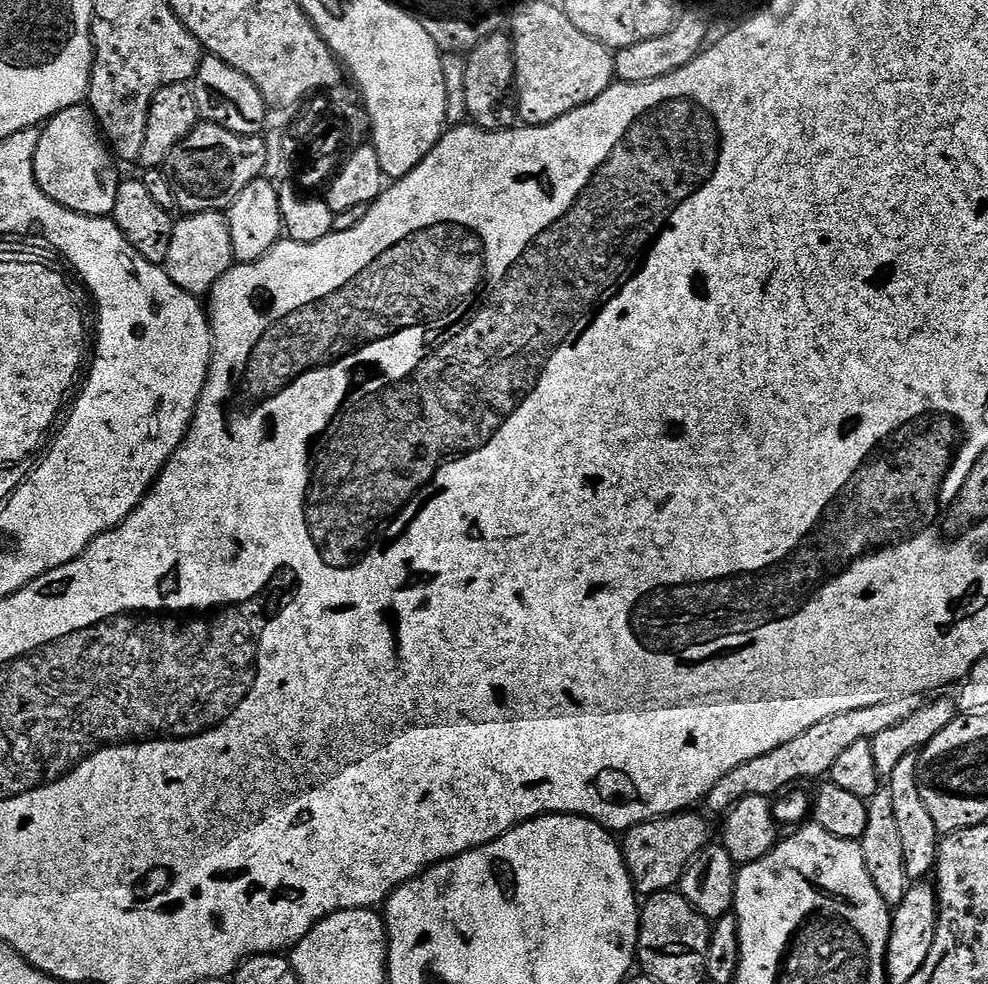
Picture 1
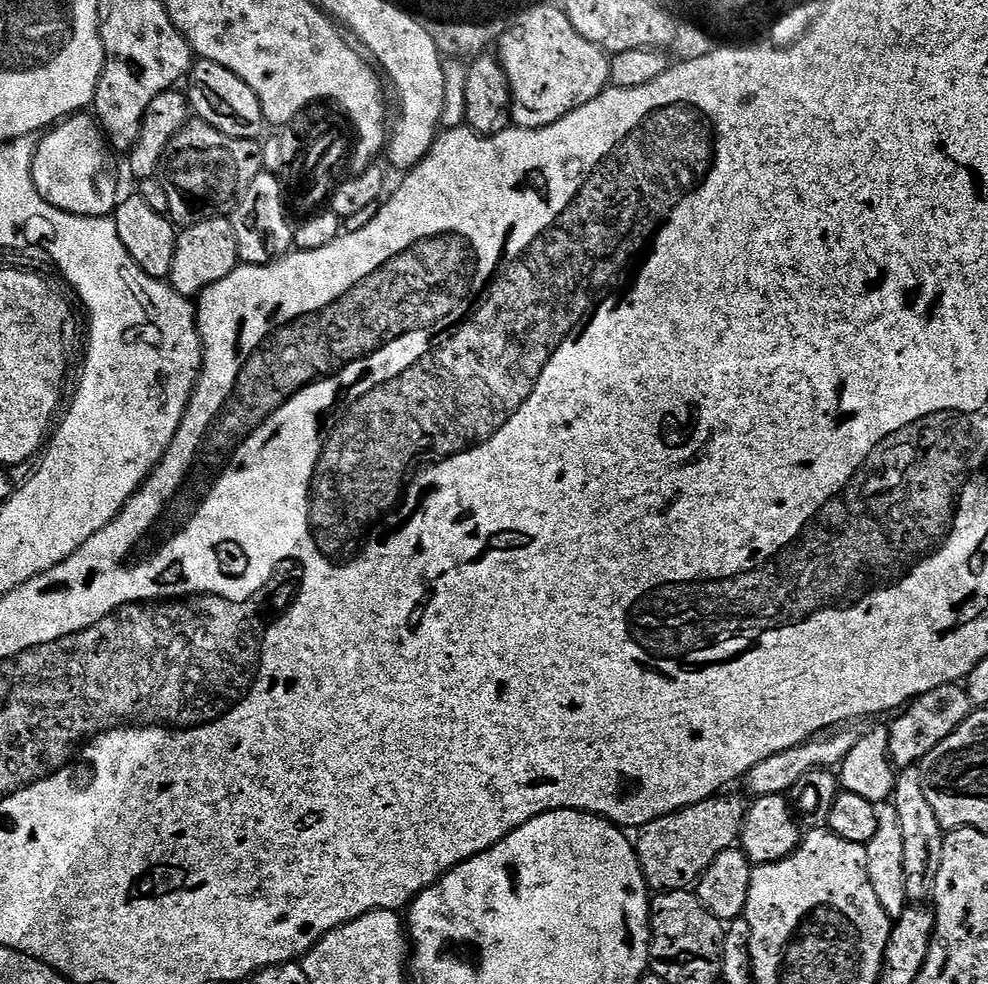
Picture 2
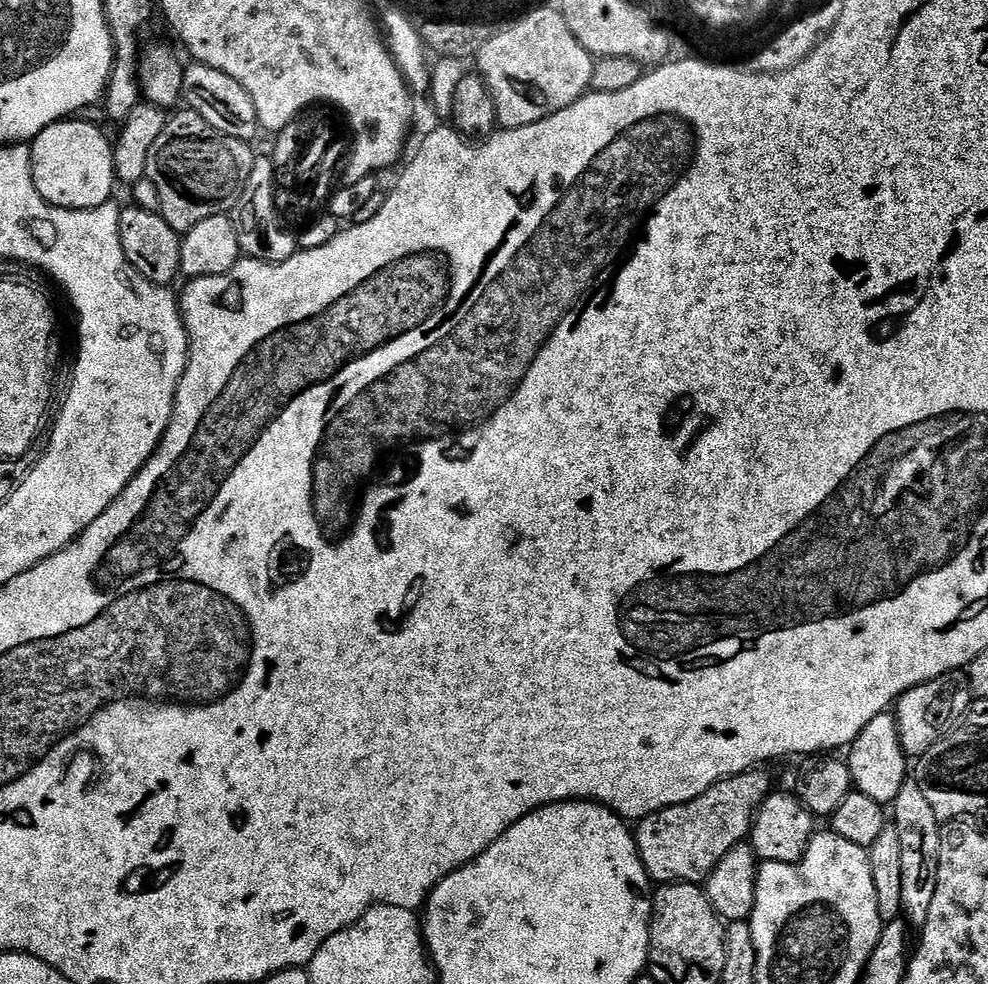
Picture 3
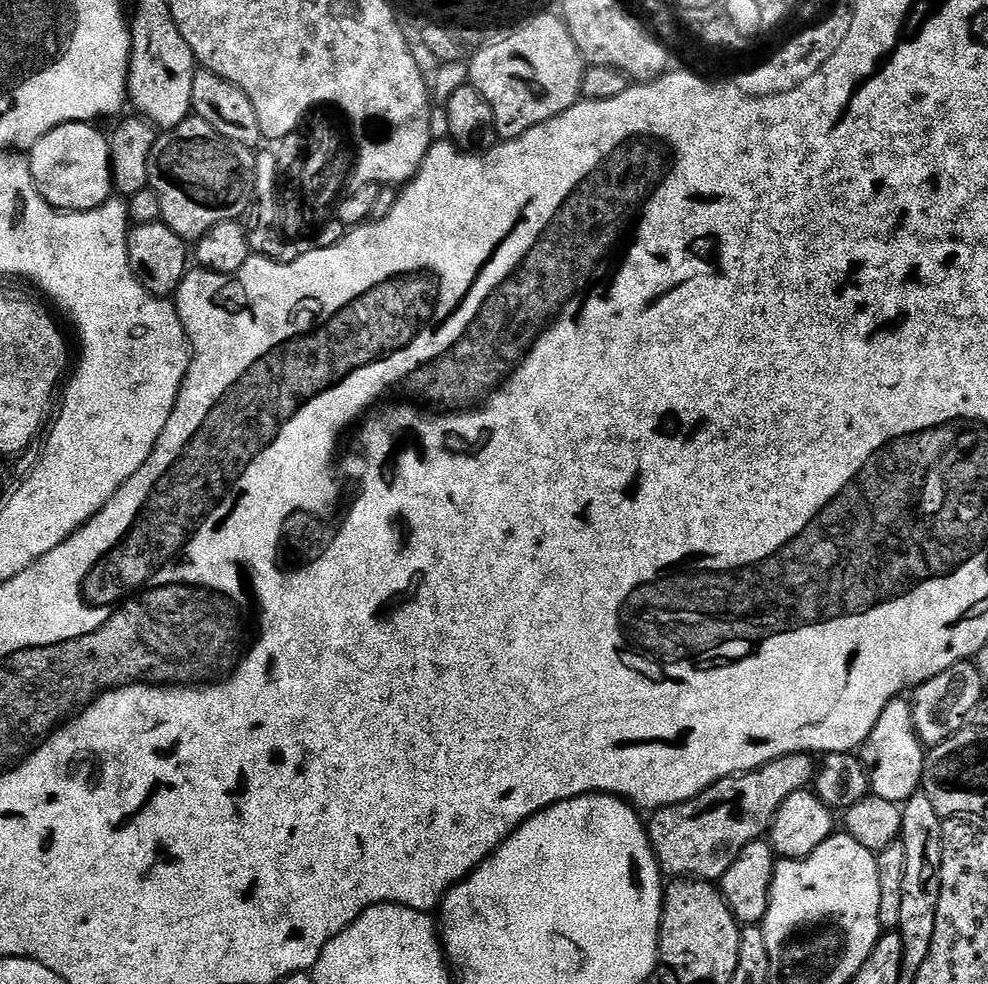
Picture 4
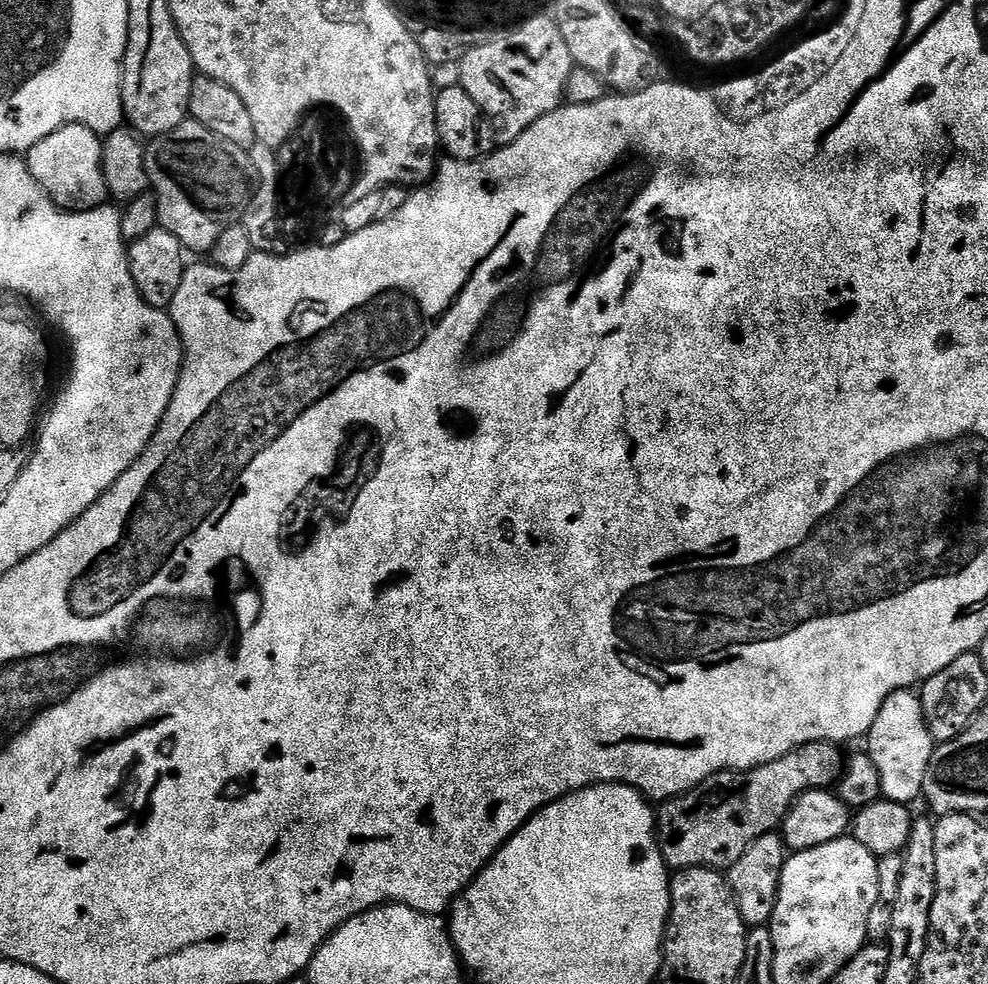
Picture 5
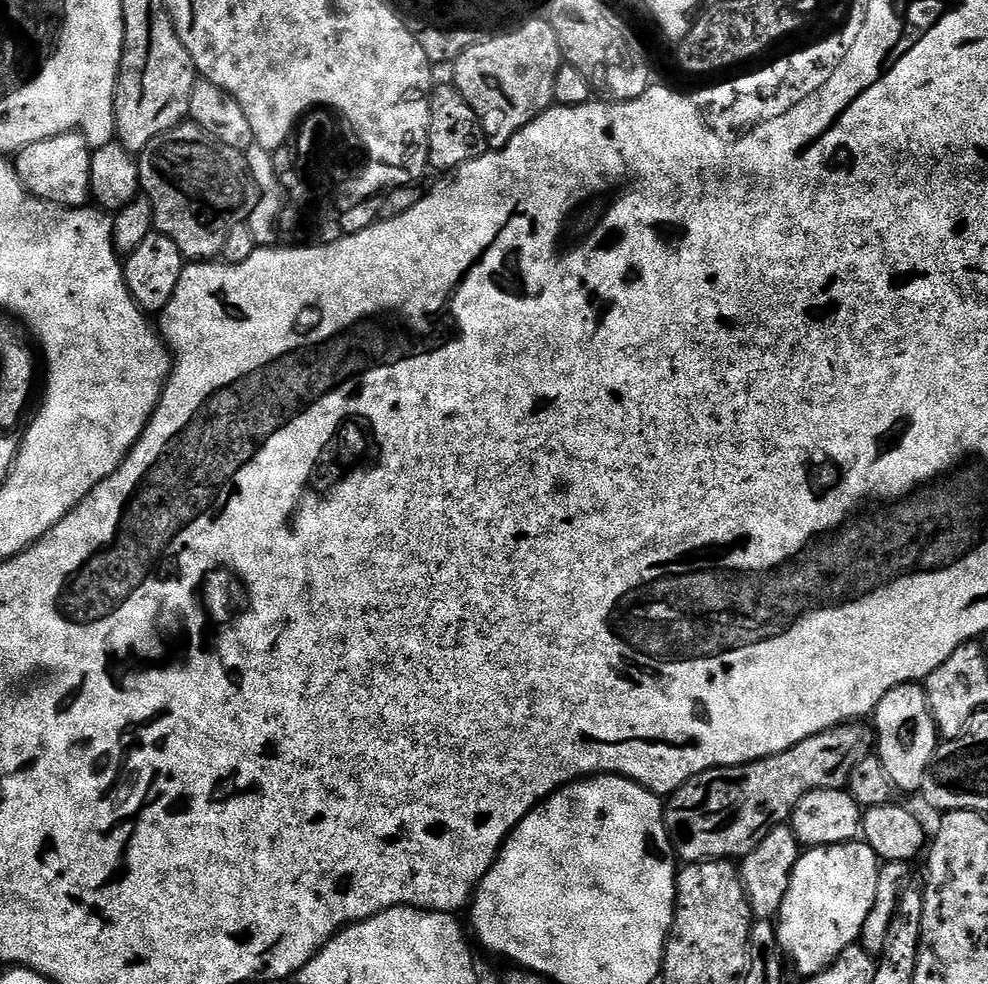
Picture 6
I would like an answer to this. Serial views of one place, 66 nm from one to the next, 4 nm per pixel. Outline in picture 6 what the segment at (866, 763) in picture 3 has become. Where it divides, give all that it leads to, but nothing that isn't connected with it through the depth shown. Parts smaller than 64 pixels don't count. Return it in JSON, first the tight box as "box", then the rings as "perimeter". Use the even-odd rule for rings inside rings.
{"box":[874,682,938,793],"perimeter":[[[920,682],[894,686],[874,713],[874,752],[886,770],[893,789],[919,793],[938,747],[938,733],[928,705],[925,685]]]}

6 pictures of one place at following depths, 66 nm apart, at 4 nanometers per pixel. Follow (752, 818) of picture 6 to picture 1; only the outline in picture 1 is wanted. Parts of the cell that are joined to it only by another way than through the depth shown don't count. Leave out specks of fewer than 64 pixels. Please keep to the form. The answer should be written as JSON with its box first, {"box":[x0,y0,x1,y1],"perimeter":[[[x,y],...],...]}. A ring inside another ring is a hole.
{"box":[622,810,712,898],"perimeter":[[[685,810],[674,816],[662,816],[627,829],[622,847],[624,861],[632,875],[637,893],[647,898],[656,892],[667,892],[679,885],[689,864],[697,854],[709,847],[712,828],[696,813],[696,810]]]}

